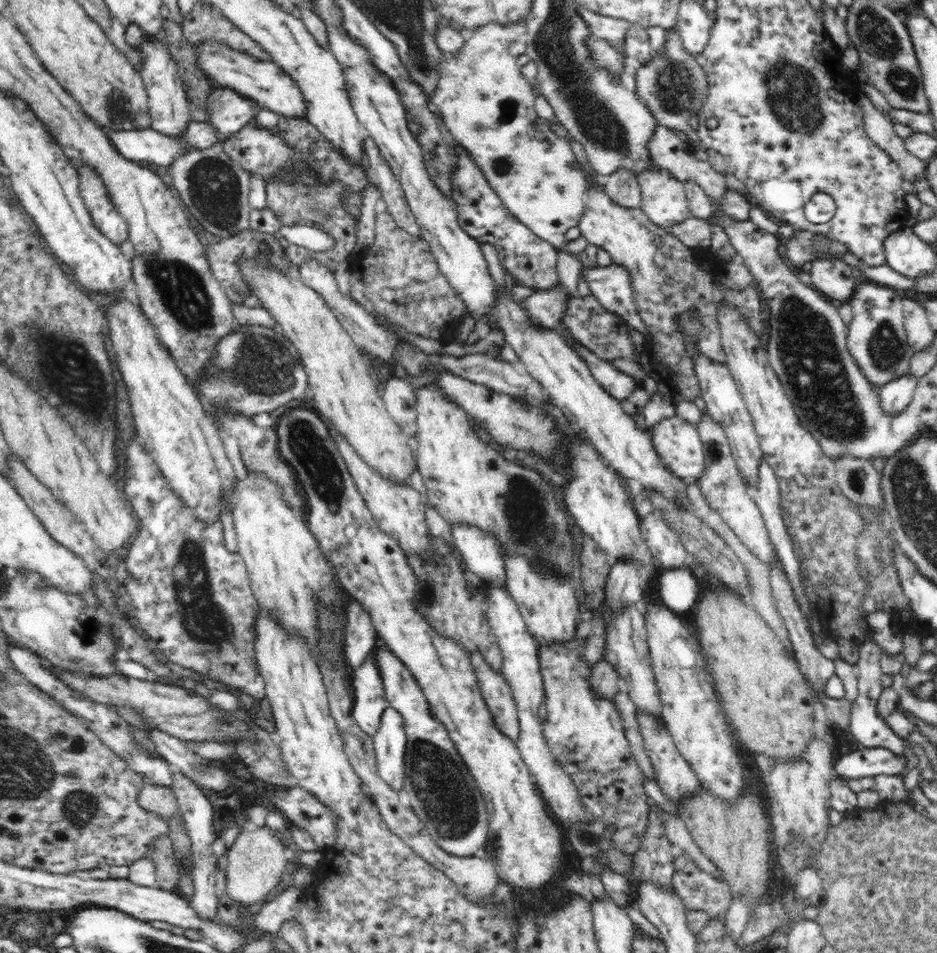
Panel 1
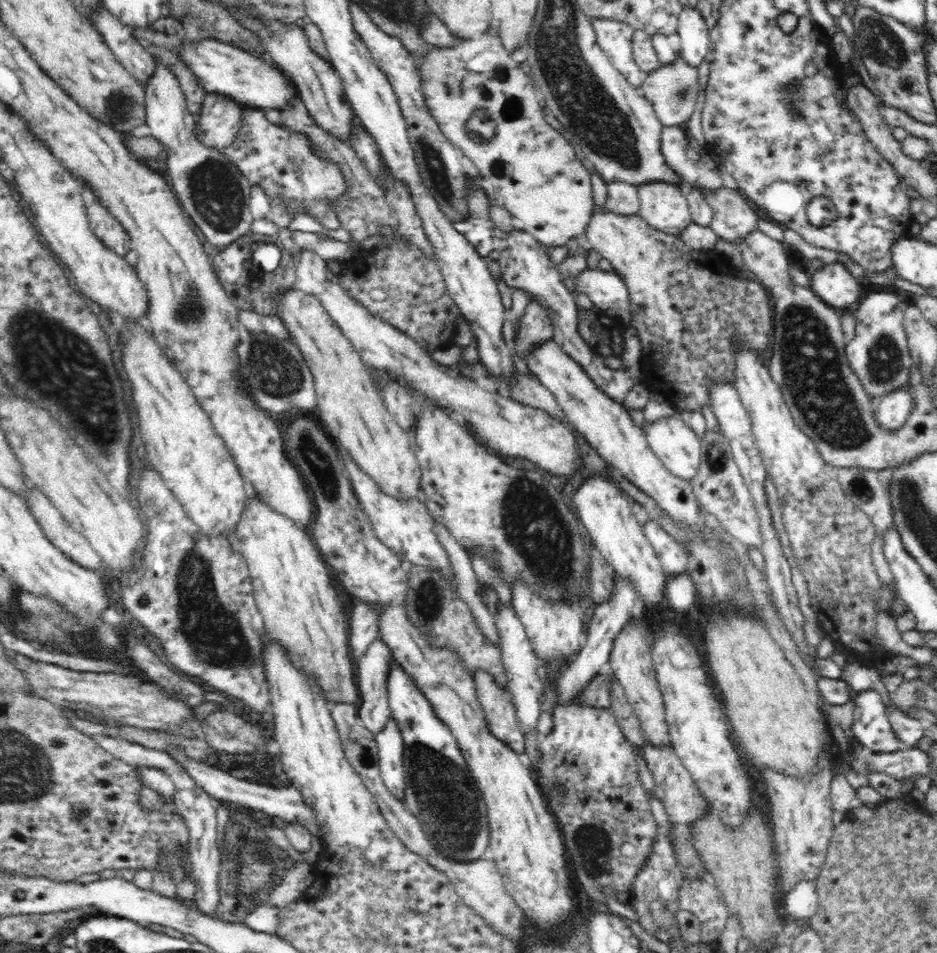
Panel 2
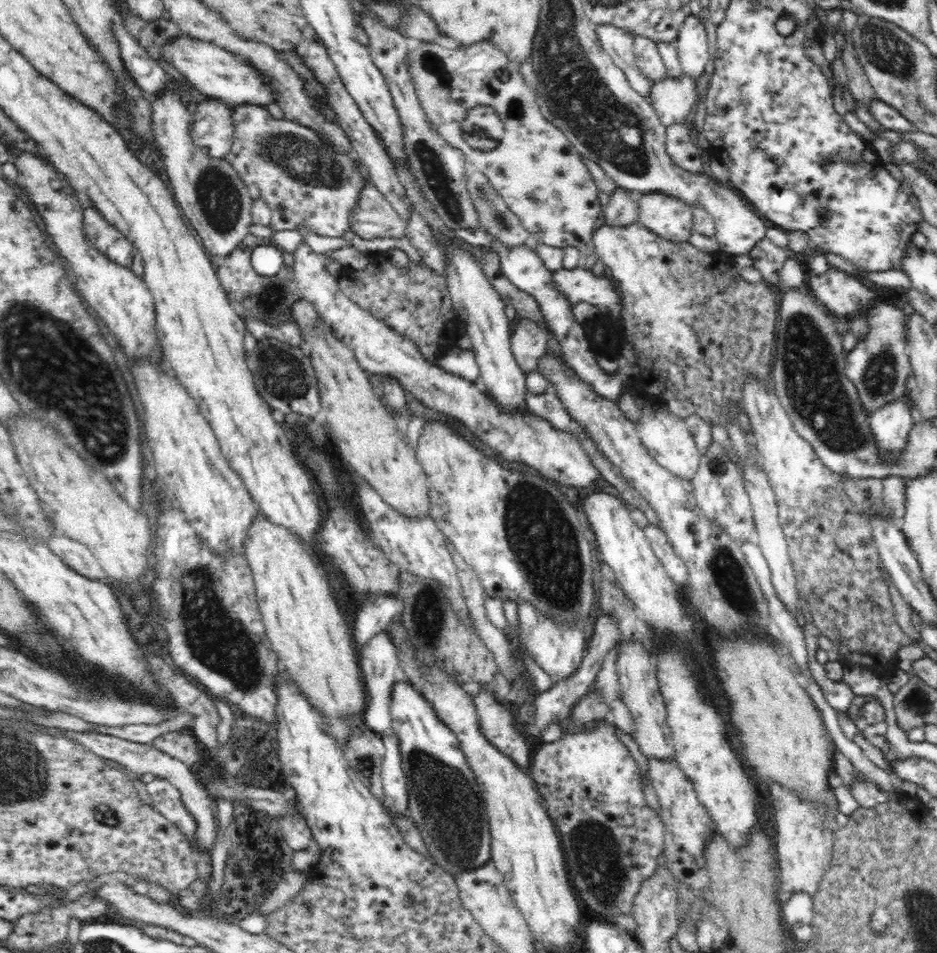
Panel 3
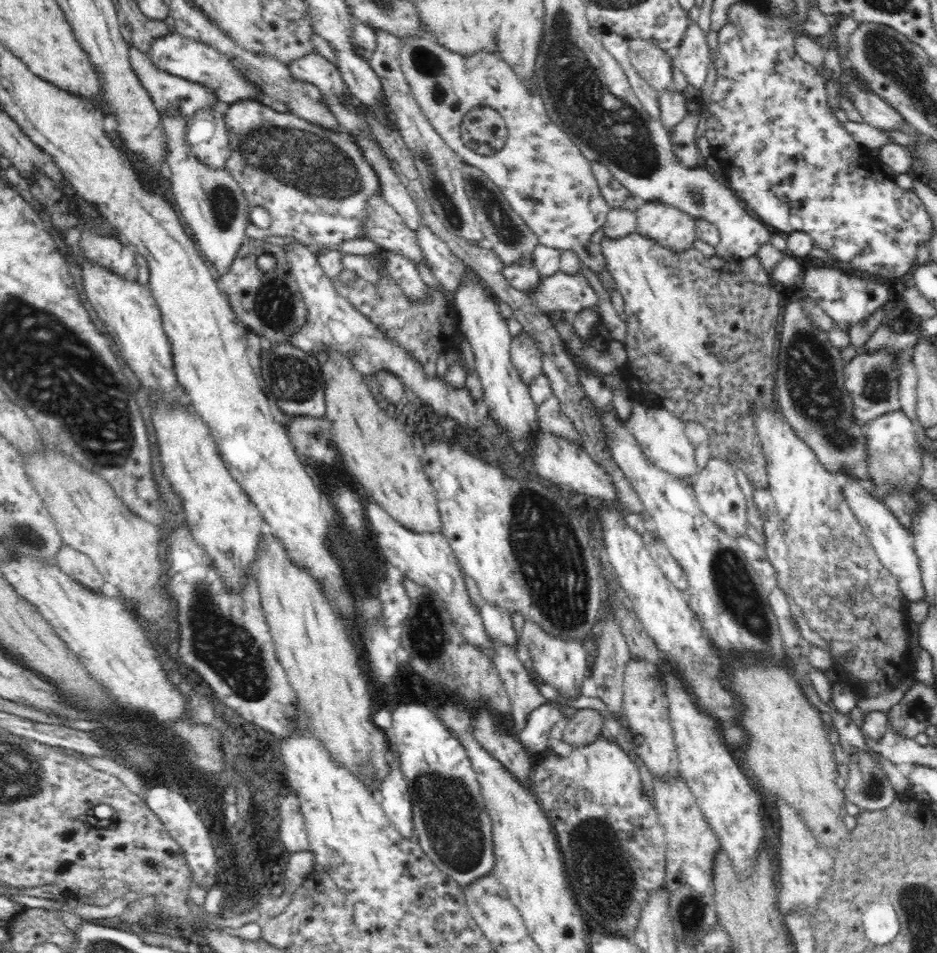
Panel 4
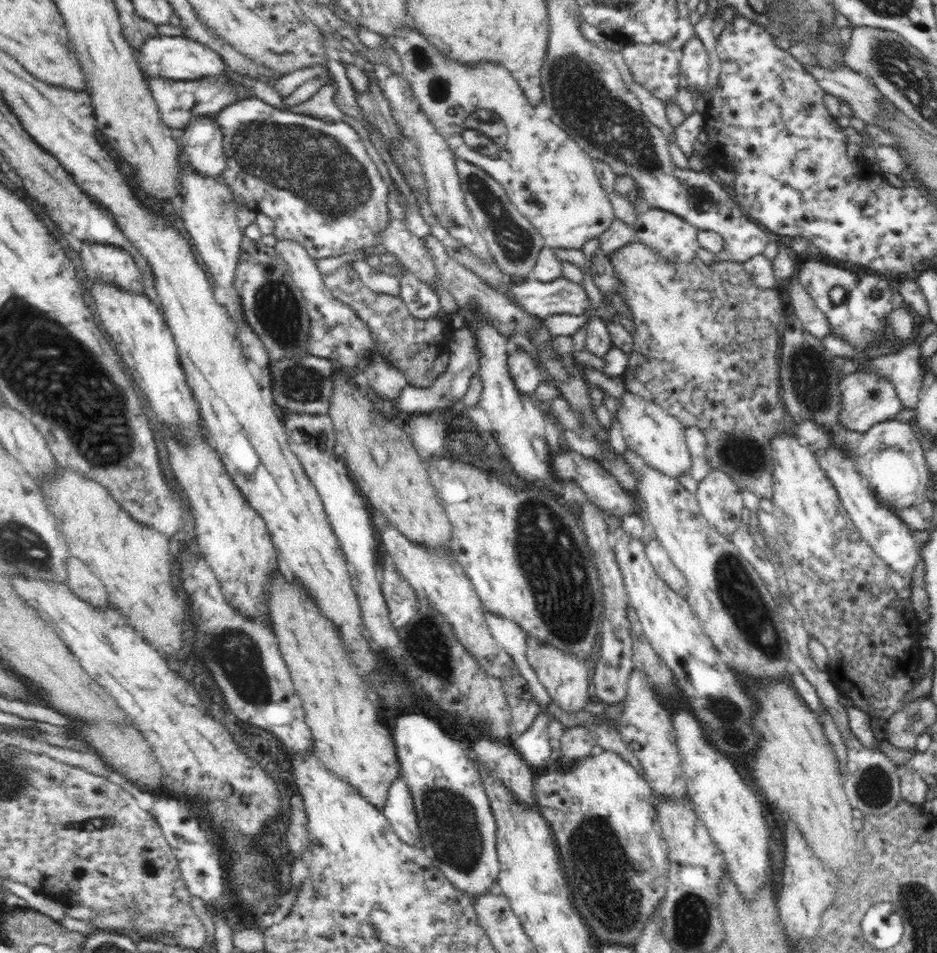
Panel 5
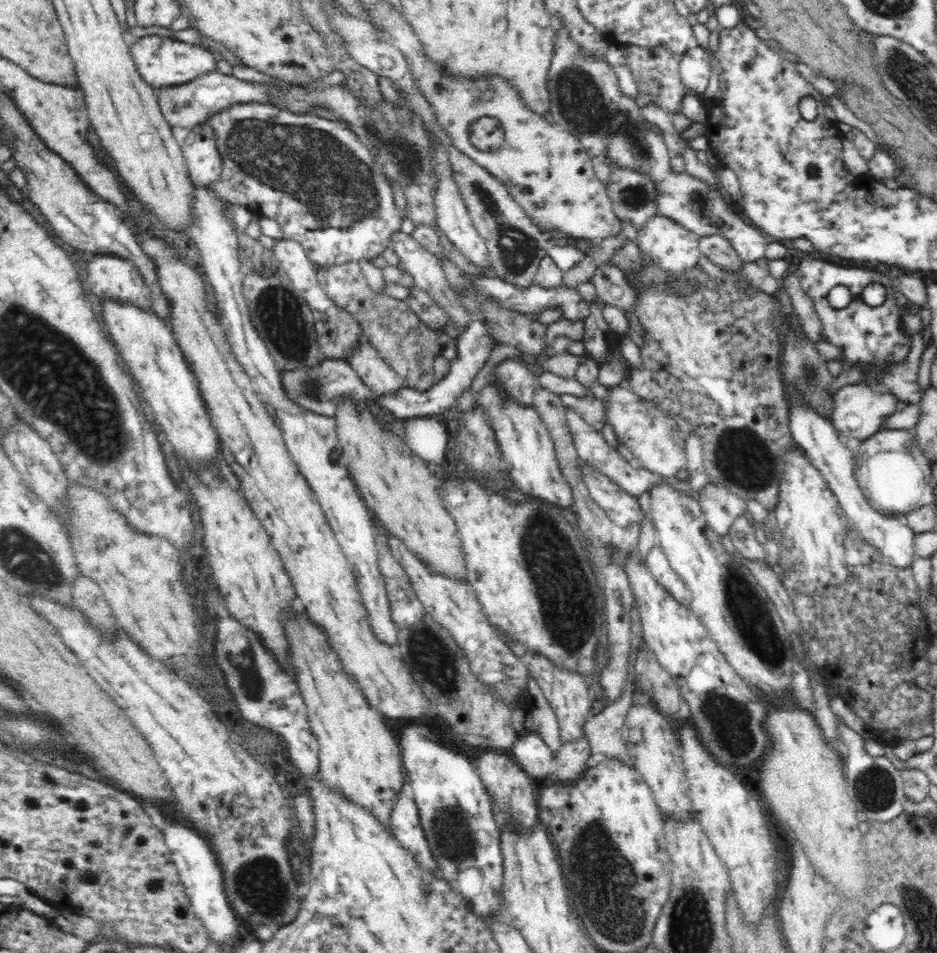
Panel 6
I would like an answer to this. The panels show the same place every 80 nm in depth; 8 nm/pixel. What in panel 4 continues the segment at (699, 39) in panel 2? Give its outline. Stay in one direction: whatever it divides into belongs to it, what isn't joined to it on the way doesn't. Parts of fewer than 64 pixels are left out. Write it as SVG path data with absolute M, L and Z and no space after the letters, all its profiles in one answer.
M693 21L684 33L682 43L675 49L676 58L680 61L680 70L685 74L688 84L692 84L694 88L702 88L710 66L707 36Z

